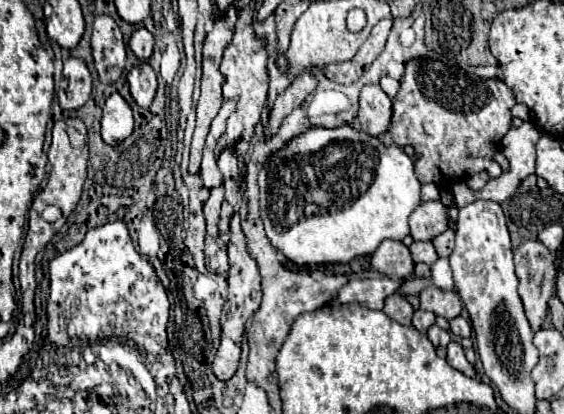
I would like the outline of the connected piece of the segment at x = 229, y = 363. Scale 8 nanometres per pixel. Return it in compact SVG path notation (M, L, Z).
M233 214L231 218L231 240L229 240L229 296L223 306L221 314L221 346L217 350L215 362L213 362L213 372L219 380L229 380L237 368L239 368L239 358L241 358L241 342L243 342L243 332L245 332L245 322L255 314L255 310L261 304L261 276L255 258L247 250L247 238L241 230L239 224L239 214Z

